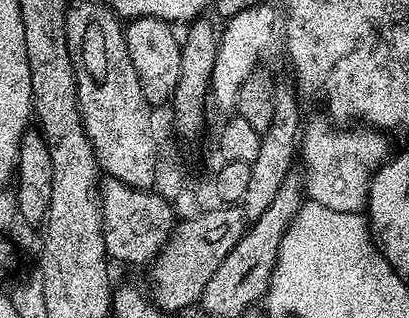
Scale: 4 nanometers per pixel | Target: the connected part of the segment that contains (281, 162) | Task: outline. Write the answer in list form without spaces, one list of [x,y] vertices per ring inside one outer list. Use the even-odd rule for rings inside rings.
[[[280,85],[273,100],[273,120],[261,140],[261,152],[251,161],[249,172],[249,188],[245,191],[241,209],[248,219],[261,216],[273,204],[277,192],[281,192],[281,184],[285,184],[285,176],[297,162],[297,151],[301,146],[301,121],[299,122],[299,102],[295,99],[296,91],[290,85]],[[295,93],[295,94],[294,94]]]

